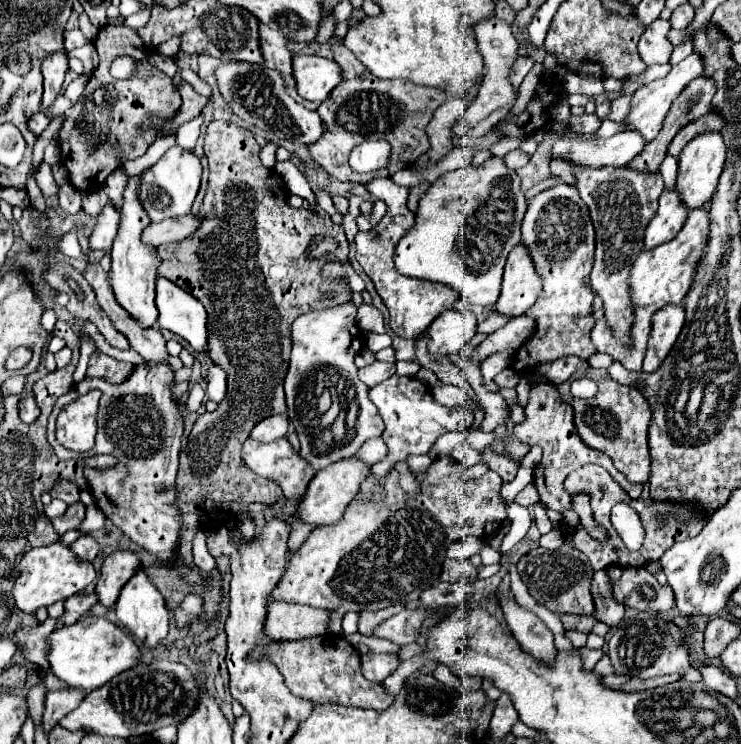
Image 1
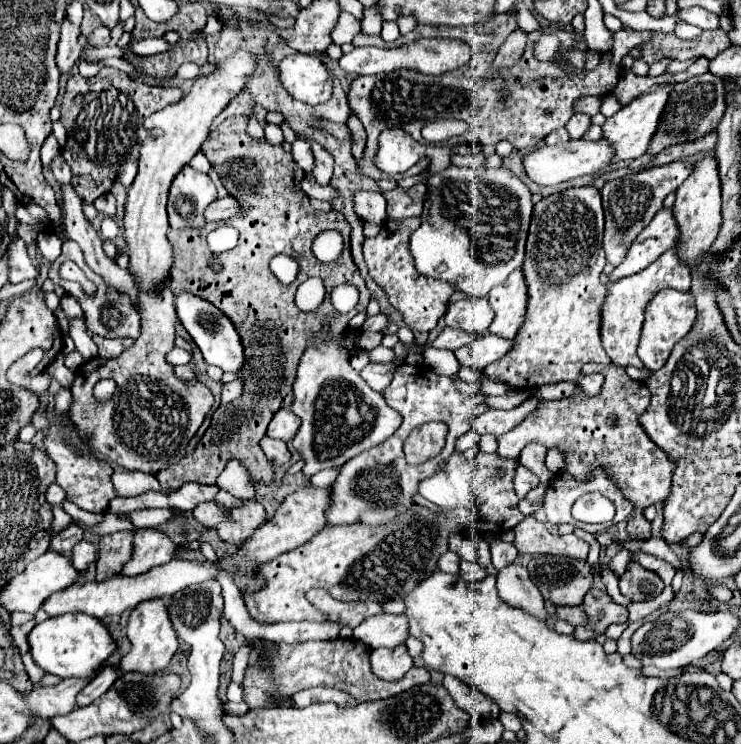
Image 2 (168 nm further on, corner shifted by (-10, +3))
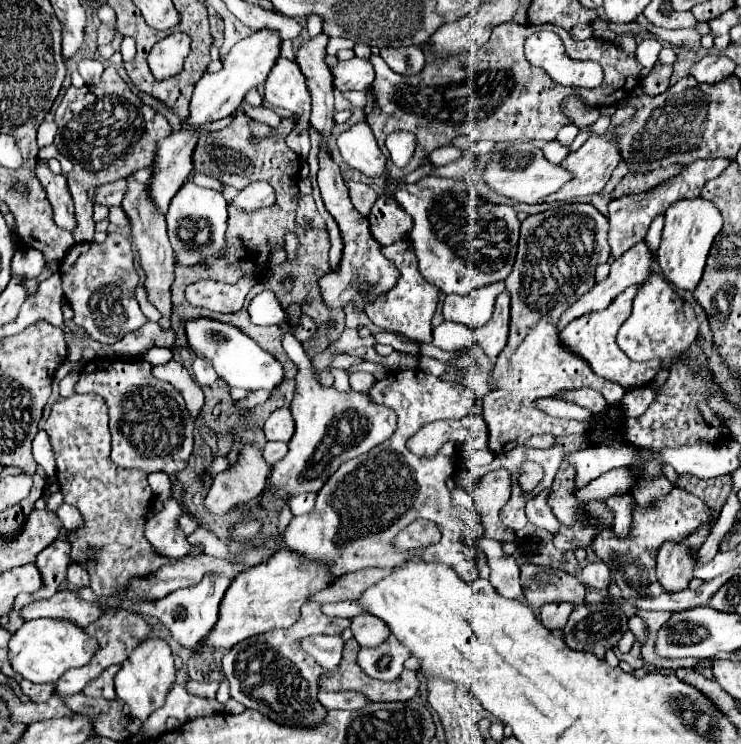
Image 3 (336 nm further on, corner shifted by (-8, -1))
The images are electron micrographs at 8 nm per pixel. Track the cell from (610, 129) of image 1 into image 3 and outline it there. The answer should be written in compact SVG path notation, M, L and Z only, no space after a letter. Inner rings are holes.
M547 141L543 145L543 157L549 161L549 163L561 163L565 157L567 157L567 149L563 145L559 145L557 141Z

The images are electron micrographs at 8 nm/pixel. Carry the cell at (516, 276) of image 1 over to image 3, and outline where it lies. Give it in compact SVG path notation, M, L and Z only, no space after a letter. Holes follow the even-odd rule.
M505 291L501 293L501 297L497 297L491 319L483 327L473 329L473 339L485 351L485 355L495 359L507 345L507 333L509 333L509 293Z

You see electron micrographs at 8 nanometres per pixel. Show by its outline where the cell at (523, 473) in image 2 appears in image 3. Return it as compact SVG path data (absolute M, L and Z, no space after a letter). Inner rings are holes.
M543 491L541 495L529 499L529 503L527 503L525 509L527 509L527 519L535 527L543 527L551 535L555 535L557 529L561 529L561 523L553 517L553 513L551 513L551 509L547 505L547 491Z

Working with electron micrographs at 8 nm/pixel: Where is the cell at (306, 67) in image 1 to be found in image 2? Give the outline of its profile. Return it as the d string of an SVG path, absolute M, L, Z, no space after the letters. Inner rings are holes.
M297 53L285 57L279 65L281 83L299 101L325 103L331 99L333 79L319 57Z

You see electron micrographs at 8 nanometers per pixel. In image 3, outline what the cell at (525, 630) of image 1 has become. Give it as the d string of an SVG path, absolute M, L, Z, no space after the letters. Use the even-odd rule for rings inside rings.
M485 535L475 539L475 547L483 551L487 557L487 565L491 569L491 585L507 599L521 599L523 589L519 583L519 565L515 563L513 555L507 555L499 541L489 539Z

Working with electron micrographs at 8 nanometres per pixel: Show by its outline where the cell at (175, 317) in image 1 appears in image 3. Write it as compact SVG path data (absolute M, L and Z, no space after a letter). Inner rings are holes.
M193 319L187 321L187 339L191 349L213 363L217 375L225 379L231 387L243 387L243 389L267 389L273 391L283 383L283 365L267 351L263 351L255 341L251 341L245 333L241 333L237 327L231 327L227 323L219 323L213 319Z

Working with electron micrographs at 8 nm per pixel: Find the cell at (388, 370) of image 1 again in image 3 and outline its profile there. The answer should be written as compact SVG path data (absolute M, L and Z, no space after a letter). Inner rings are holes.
M357 371L357 373L349 375L349 381L351 381L353 391L369 391L373 387L373 383L375 383L375 377L371 373Z

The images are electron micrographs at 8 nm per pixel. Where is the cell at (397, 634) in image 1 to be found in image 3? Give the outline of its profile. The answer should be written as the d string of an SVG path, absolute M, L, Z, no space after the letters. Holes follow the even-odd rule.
M367 613L351 619L351 631L361 647L381 645L381 641L385 641L385 637L389 637L389 627L383 625L377 617L367 615Z

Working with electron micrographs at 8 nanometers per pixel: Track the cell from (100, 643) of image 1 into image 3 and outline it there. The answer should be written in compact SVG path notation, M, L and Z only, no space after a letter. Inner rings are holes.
M25 621L9 639L9 663L15 673L33 683L57 683L59 677L71 667L83 667L91 661L97 651L97 641L87 637L87 633L69 625L69 621Z

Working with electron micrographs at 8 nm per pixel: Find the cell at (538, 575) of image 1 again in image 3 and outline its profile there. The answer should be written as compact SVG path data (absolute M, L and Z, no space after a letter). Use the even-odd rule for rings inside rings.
M521 565L521 587L527 605L533 611L537 611L547 603L561 603L561 601L581 605L585 597L585 587L573 575L553 567Z

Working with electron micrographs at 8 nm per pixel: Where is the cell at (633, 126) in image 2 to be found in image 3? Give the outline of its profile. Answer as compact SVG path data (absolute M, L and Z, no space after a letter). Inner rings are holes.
M591 135L587 139L587 143L577 151L577 153L571 153L567 155L559 165L563 169L567 169L569 173L573 173L571 181L567 181L557 193L541 199L539 203L551 203L551 201L569 201L569 199L575 199L575 197L585 197L585 195L593 195L593 193L599 193L605 183L609 181L613 169L617 167L617 163L621 161L621 155L617 153L617 147L613 143L609 143L603 135Z

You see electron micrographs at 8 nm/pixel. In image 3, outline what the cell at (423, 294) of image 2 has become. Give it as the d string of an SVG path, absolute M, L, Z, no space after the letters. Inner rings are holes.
M409 239L395 241L393 245L383 247L381 251L385 253L385 257L389 257L397 265L397 269L401 271L401 279L389 293L381 295L373 305L369 305L369 309L365 311L367 317L371 319L373 325L381 327L383 331L401 333L415 343L431 343L431 319L439 301L439 291L433 289L433 285L429 285L421 277L417 269L417 257L413 253Z

